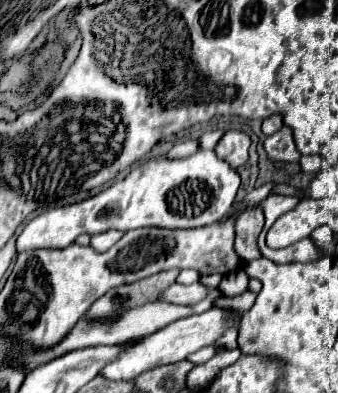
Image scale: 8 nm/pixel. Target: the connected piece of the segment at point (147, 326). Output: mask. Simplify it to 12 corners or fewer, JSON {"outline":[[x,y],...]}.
{"outline":[[219,290],[193,306],[153,302],[115,322],[79,326],[55,350],[31,358],[33,370],[71,350],[125,344],[179,318],[209,310]]}

